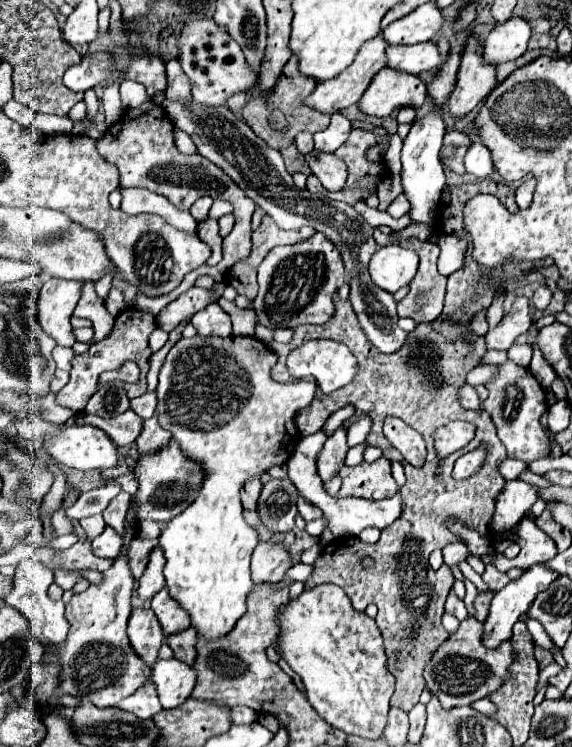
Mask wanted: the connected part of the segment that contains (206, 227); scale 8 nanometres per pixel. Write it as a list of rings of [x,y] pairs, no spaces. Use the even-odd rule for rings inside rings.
[[[208,218],[208,220],[199,223],[198,236],[201,240],[206,242],[212,250],[212,254],[206,264],[220,262],[223,257],[222,238],[220,238],[220,234],[218,234],[218,224],[216,224],[216,220]]]

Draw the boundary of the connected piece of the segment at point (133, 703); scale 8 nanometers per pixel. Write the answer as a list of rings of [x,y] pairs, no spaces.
[[[152,682],[142,686],[142,690],[134,692],[130,698],[124,698],[122,702],[118,702],[118,708],[138,716],[140,720],[148,720],[148,718],[152,718],[154,714],[158,714],[162,710]]]

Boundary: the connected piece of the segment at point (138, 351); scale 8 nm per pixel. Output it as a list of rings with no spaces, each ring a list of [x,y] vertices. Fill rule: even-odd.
[[[128,308],[126,312],[122,312],[120,316],[116,316],[116,322],[114,322],[114,328],[110,332],[108,338],[104,338],[102,342],[98,344],[92,344],[88,348],[88,352],[76,356],[72,360],[72,370],[70,370],[70,380],[68,384],[56,394],[56,402],[64,408],[70,408],[76,416],[84,412],[90,396],[99,390],[100,388],[100,374],[102,372],[108,372],[108,370],[116,370],[120,366],[124,366],[124,362],[132,360],[138,364],[140,368],[140,378],[138,382],[134,384],[124,384],[124,390],[128,394],[128,398],[136,398],[136,396],[142,396],[146,392],[146,372],[148,372],[148,360],[152,356],[150,352],[150,346],[148,346],[148,336],[152,334],[152,330],[156,328],[156,322],[154,322],[154,316],[152,314],[146,314],[146,312],[140,312],[136,308]]]

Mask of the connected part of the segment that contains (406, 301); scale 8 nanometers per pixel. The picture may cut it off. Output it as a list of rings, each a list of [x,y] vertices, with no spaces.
[[[418,238],[402,240],[400,246],[414,250],[420,256],[420,266],[416,278],[410,284],[412,290],[398,302],[398,316],[412,318],[416,324],[432,322],[440,316],[446,296],[446,276],[436,270],[440,248]]]

